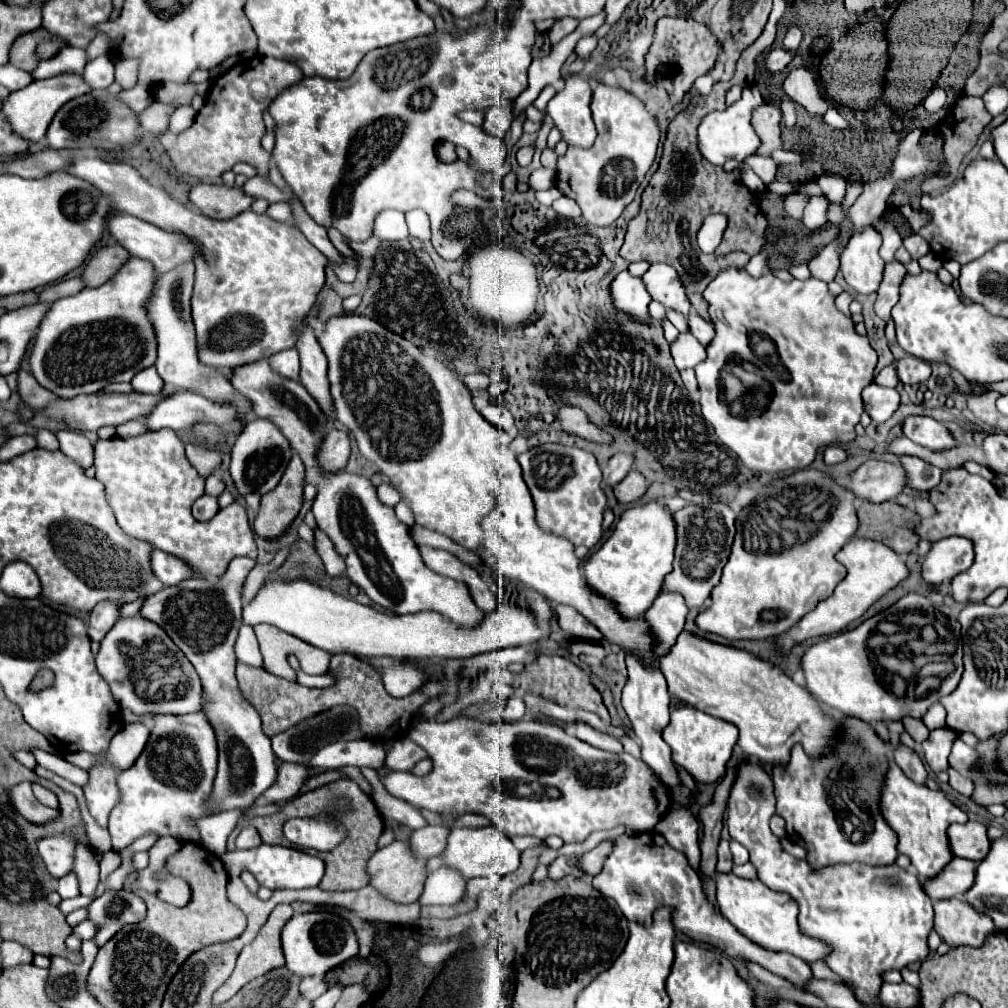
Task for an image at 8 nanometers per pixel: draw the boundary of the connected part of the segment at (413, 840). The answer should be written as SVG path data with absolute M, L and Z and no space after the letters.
M427 825L423 829L413 831L409 835L407 843L409 843L409 847L413 847L413 853L419 859L431 859L443 851L447 833L449 833L449 829L443 825Z

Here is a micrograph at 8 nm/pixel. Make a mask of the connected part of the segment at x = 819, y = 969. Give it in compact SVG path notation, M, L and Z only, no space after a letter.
M823 961L809 963L809 967L811 967L811 971L813 971L813 975L815 975L817 979L835 979L835 981L841 981L841 983L843 983L843 979L841 979L839 975L835 975Z

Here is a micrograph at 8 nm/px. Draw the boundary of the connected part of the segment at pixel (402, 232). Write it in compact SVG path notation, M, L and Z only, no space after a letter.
M381 213L375 221L375 235L383 237L387 241L405 239L409 233L405 227L403 213Z

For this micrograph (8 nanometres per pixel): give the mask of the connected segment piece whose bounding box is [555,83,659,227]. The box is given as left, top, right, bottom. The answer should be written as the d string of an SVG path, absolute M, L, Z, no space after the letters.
M603 83L595 86L590 108L597 139L593 147L587 149L567 147L567 153L557 159L555 185L561 195L573 199L581 207L585 221L603 227L611 225L633 201L639 183L655 159L659 127L655 117L647 113L635 95Z

